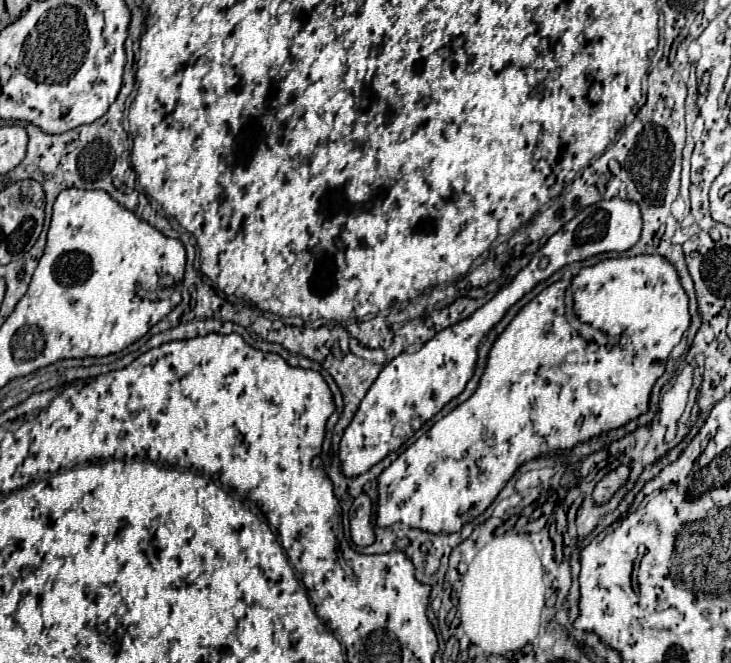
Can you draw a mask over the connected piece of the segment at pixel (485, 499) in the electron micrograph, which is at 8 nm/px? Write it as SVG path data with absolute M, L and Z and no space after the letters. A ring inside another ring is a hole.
M654 253L654 255L636 255L636 257L616 257L616 259L604 259L592 267L582 267L580 273L570 283L554 283L540 291L528 305L524 305L518 315L510 321L510 325L504 329L502 335L492 343L492 349L488 353L488 361L484 367L484 373L480 377L480 383L476 391L468 397L468 401L460 403L454 411L444 415L440 421L432 425L432 429L416 439L400 457L390 463L378 477L378 513L376 513L376 525L378 527L392 527L396 523L422 529L428 533L458 533L466 523L474 521L478 515L486 511L486 507L496 499L496 495L502 491L502 487L510 481L510 477L518 471L518 467L526 461L548 457L548 455L564 455L570 449L574 449L578 443L590 441L592 437L598 437L606 431L624 427L628 421L638 419L642 413L648 411L650 391L658 377L664 375L664 365L674 349L676 343L684 337L686 329L690 327L690 313L688 313L688 295L680 285L680 277L674 269L674 265ZM586 381L598 381L600 391L596 395L588 393Z

